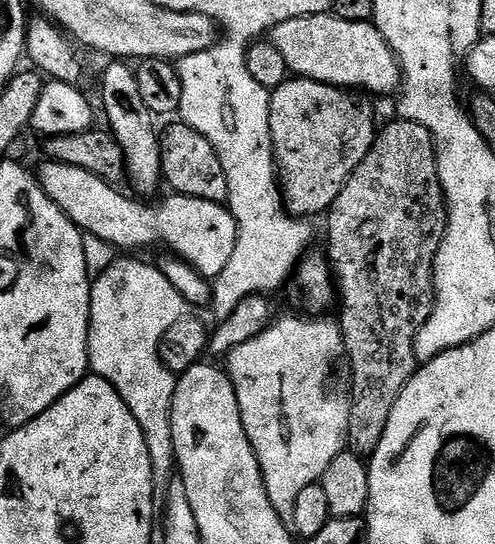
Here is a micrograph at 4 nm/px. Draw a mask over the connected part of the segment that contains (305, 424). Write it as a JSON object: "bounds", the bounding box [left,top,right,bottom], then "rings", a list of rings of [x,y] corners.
{"bounds":[226,316,350,523],"rings":[[[324,316],[304,317],[308,318],[280,318],[277,322],[275,319],[264,327],[262,333],[254,336],[254,340],[246,340],[246,344],[226,355],[226,373],[238,396],[246,436],[254,448],[254,456],[258,456],[266,496],[270,496],[274,512],[278,512],[280,519],[286,523],[292,521],[298,496],[306,488],[317,485],[323,479],[326,468],[330,468],[338,455],[345,453],[350,424],[349,395],[328,390],[328,377],[336,361],[342,358],[338,349],[337,323],[327,322]]]}

